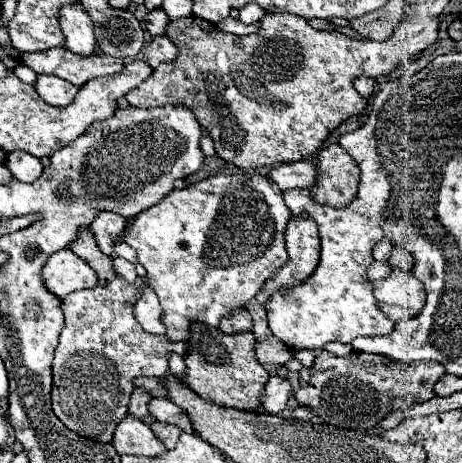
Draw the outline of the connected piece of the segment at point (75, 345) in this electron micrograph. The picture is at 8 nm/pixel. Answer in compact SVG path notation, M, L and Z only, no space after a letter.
M140 277L134 283L114 279L108 285L96 285L92 291L74 291L62 299L60 307L66 317L66 325L60 333L60 343L52 361L52 411L70 431L78 435L110 443L114 427L128 413L128 401L134 389L134 379L140 375L164 377L168 373L168 353L184 355L188 349L184 341L170 341L166 335L146 333L138 325L134 317L134 305L144 287L146 283Z

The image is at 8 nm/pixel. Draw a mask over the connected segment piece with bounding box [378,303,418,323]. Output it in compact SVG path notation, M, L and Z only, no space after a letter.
M378 303L378 309L388 317L392 319L394 323L402 321L402 319L412 319L418 315L418 311L412 311L412 309L406 309L406 307L398 307L398 305L386 305L386 303Z

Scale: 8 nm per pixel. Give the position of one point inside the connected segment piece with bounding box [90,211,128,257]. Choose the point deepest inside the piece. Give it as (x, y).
(107, 227)

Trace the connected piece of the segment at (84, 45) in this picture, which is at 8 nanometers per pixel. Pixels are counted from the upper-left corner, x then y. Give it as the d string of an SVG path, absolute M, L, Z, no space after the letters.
M80 3L64 5L60 9L60 27L66 35L66 49L78 55L92 55L96 51L92 21Z

